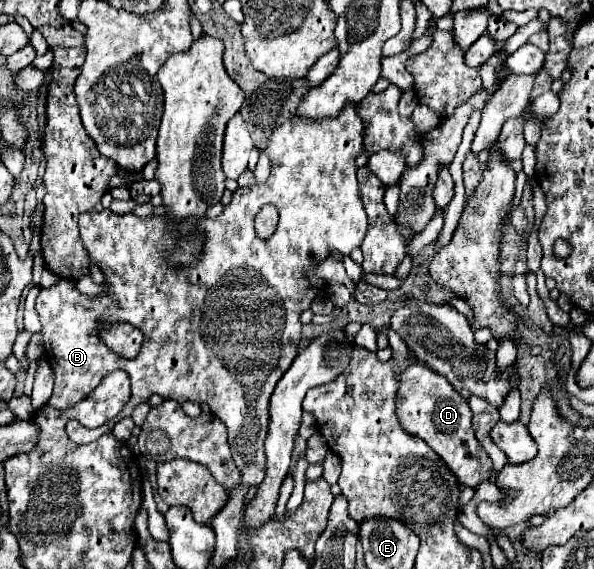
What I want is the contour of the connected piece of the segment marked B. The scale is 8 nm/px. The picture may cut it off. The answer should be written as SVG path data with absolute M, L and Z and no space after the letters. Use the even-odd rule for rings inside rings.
M345 104L345 108L341 110L339 116L335 118L323 118L323 120L311 120L311 118L293 118L293 120L287 120L285 124L281 124L279 128L273 130L271 138L269 138L269 144L265 148L265 152L269 154L271 158L271 176L265 184L253 184L253 186L247 186L247 188L237 188L233 192L233 200L223 208L223 212L215 218L207 218L203 216L201 220L199 218L185 218L181 222L173 222L173 220L165 220L165 216L149 216L149 218L139 218L135 216L133 212L131 214L115 214L111 212L109 208L101 210L101 212L85 212L85 216L81 216L79 220L79 232L81 232L81 240L85 244L85 250L91 258L93 264L97 264L105 278L107 278L107 288L109 292L105 296L85 296L81 294L73 282L69 280L59 280L55 286L51 288L41 288L37 300L35 300L35 310L41 318L41 336L43 336L43 346L45 346L45 356L47 360L51 362L53 370L55 370L55 388L53 388L53 394L49 398L49 406L53 408L61 408L61 410L67 410L71 406L75 406L79 400L87 398L95 388L97 384L103 380L103 376L107 376L109 372L113 370L125 370L131 378L131 400L127 402L127 406L113 418L109 420L105 426L97 428L97 430L89 430L85 426L81 426L77 420L69 420L67 422L67 436L75 442L75 444L89 444L89 442L95 442L101 434L113 430L113 426L121 420L121 418L127 418L131 416L133 408L141 402L147 402L153 394L159 394L163 396L165 400L177 400L179 404L183 404L185 400L193 400L193 402L205 402L209 404L211 412L227 426L227 432L229 432L229 446L231 446L231 452L233 452L233 460L237 464L237 468L241 470L241 480L243 484L247 486L257 486L261 484L261 474L265 474L265 452L263 452L263 442L265 442L265 436L267 436L267 430L269 430L269 396L273 394L273 388L277 384L277 380L281 380L281 376L285 374L285 368L289 368L289 364L293 362L293 358L297 356L297 346L299 346L299 338L301 338L301 312L311 308L313 300L315 298L326 298L327 284L319 278L315 278L315 272L311 268L311 262L309 262L309 254L315 254L317 258L325 258L329 256L332 250L338 251L342 255L350 255L350 253L361 246L361 240L367 232L367 214L363 210L363 204L361 204L361 198L359 198L359 186L357 186L357 176L355 176L355 158L359 156L359 152L363 152L363 140L361 140L361 128L363 128L363 120L357 112L359 104ZM265 204L273 204L277 210L279 210L279 226L275 230L275 234L267 240L261 240L257 234L255 234L255 228L253 228L253 218L255 214L261 210L261 206ZM191 234L205 234L205 244L201 248L201 254L199 254L199 260L193 264L193 266L169 266L167 262L167 254L173 252L173 248L177 248L179 240L185 238L185 236L191 236ZM97 320L123 320L123 322L129 322L133 326L137 326L145 340L143 340L143 348L139 352L137 358L133 360L125 360L117 354L113 354L97 336Z

